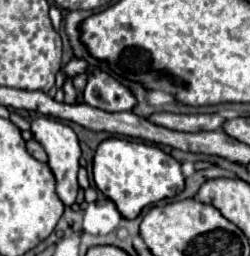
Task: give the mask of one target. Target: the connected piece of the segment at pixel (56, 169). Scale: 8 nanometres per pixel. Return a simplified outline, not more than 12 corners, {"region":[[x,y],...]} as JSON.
{"region":[[40,116],[30,126],[44,146],[56,194],[78,194],[80,144],[74,130]]}

